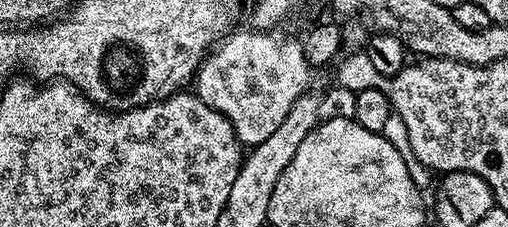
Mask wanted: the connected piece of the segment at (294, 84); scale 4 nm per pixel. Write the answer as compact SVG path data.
M251 32L252 34L229 33L209 53L204 63L200 65L194 79L194 93L201 98L210 108L222 112L226 120L236 130L236 139L241 147L251 148L262 144L262 140L274 136L274 132L286 120L290 108L294 108L294 102L303 94L309 93L314 67L306 60L304 55L304 43L292 38L275 38L272 32Z

